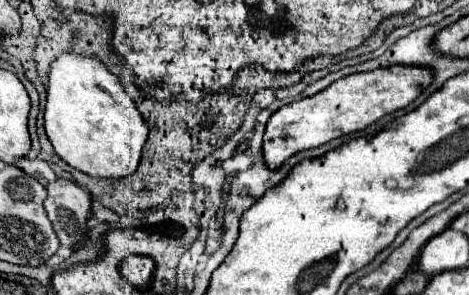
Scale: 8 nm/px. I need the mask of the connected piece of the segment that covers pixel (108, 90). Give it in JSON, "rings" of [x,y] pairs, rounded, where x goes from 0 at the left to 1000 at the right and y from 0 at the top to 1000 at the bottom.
{"rings":[[[154,176],[111,217],[102,271],[94,407],[115,515],[145,563],[200,603],[256,610],[281,597],[303,536],[316,420],[256,271],[209,197]]]}

